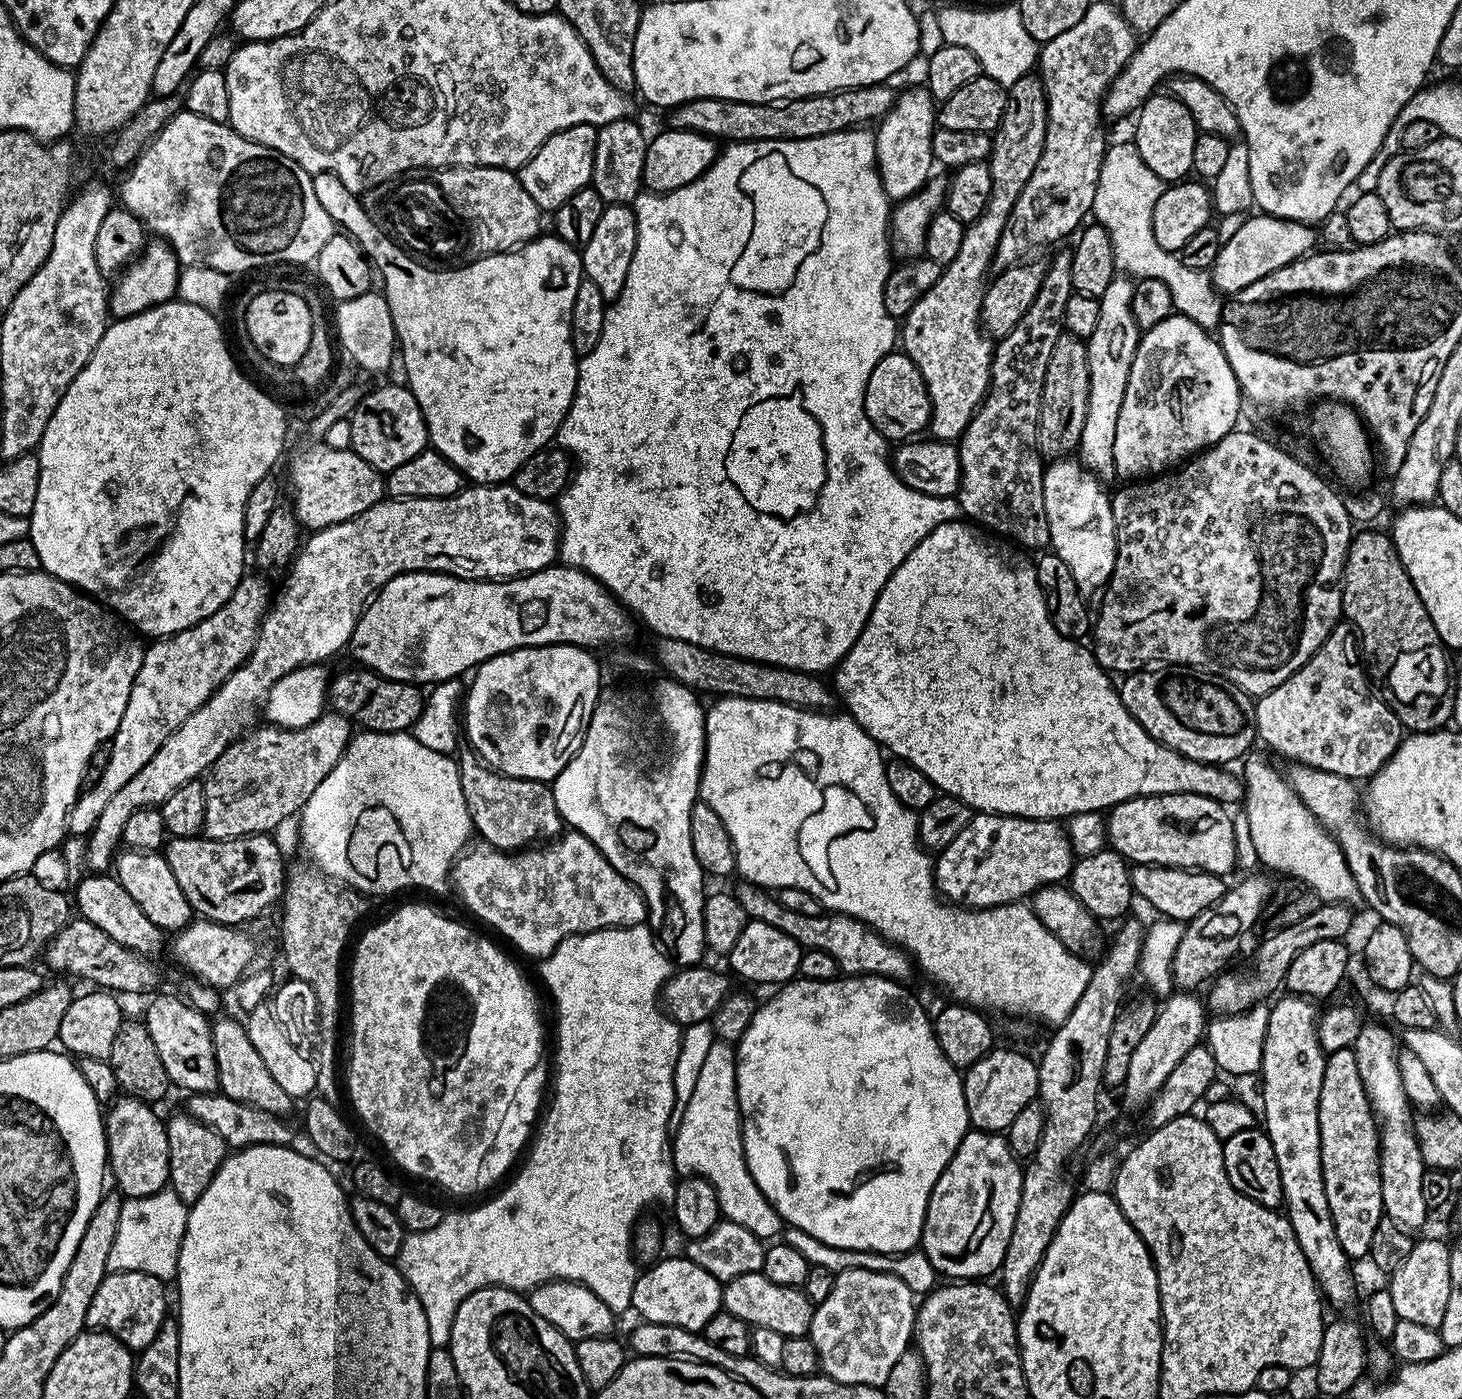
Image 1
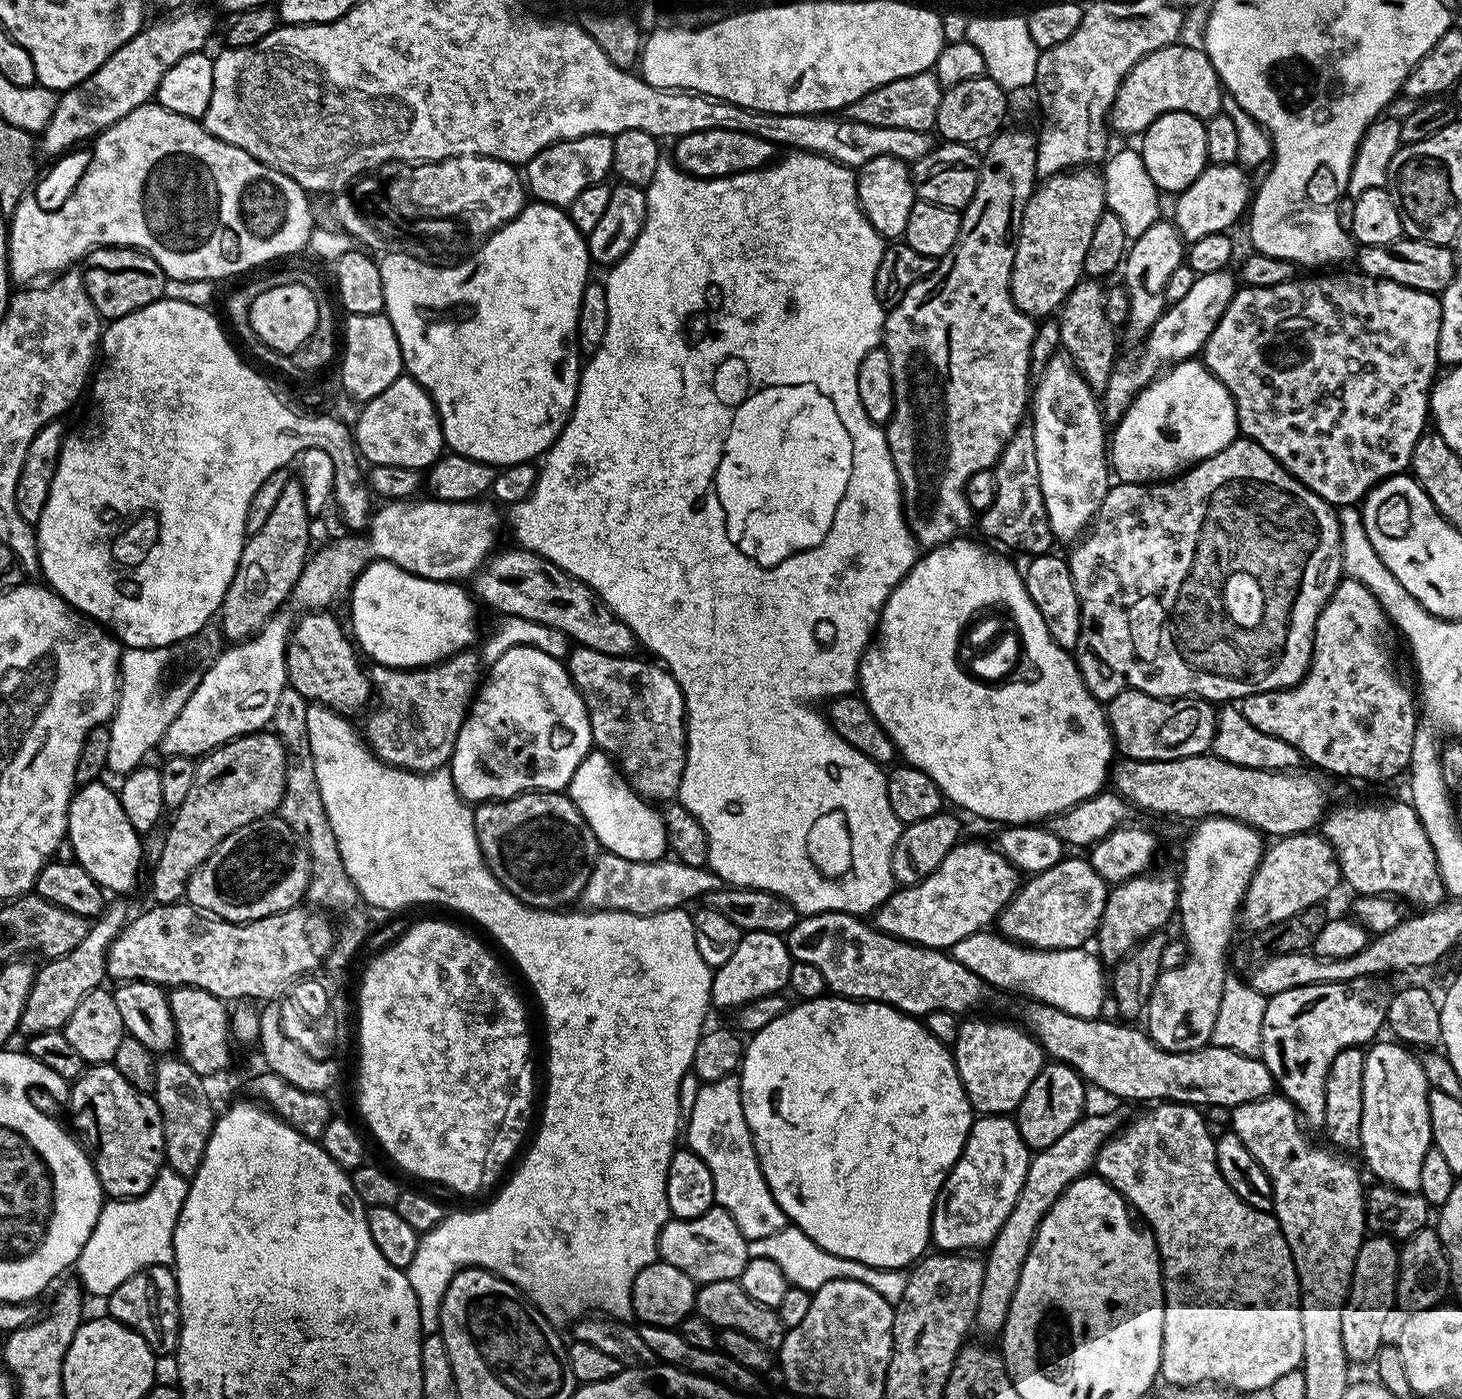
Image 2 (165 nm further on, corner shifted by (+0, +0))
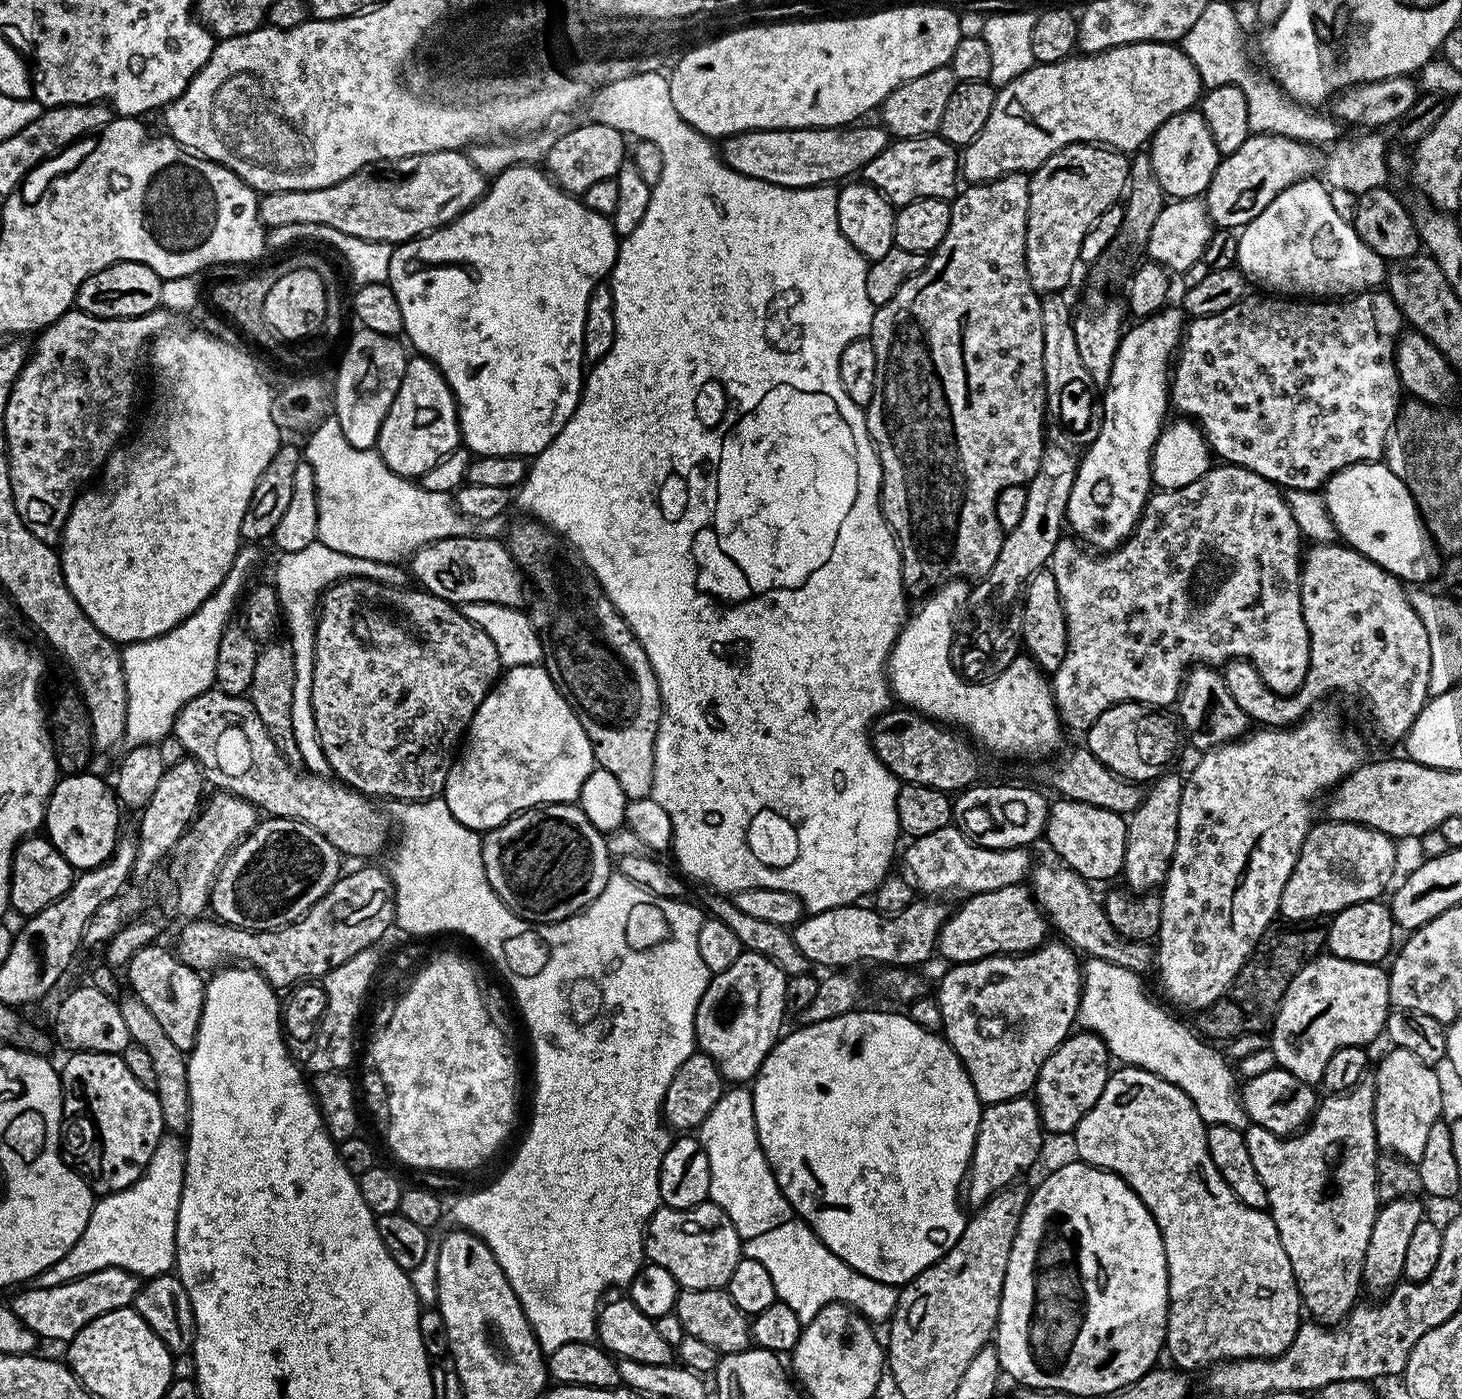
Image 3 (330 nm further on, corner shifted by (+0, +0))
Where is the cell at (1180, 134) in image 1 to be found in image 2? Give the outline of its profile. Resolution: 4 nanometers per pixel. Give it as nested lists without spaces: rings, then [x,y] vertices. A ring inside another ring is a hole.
[[[1171,112],[1162,114],[1144,133],[1138,151],[1144,160],[1150,178],[1161,193],[1179,194],[1208,164],[1206,154],[1206,130],[1204,121],[1199,120],[1194,114],[1185,112]]]

